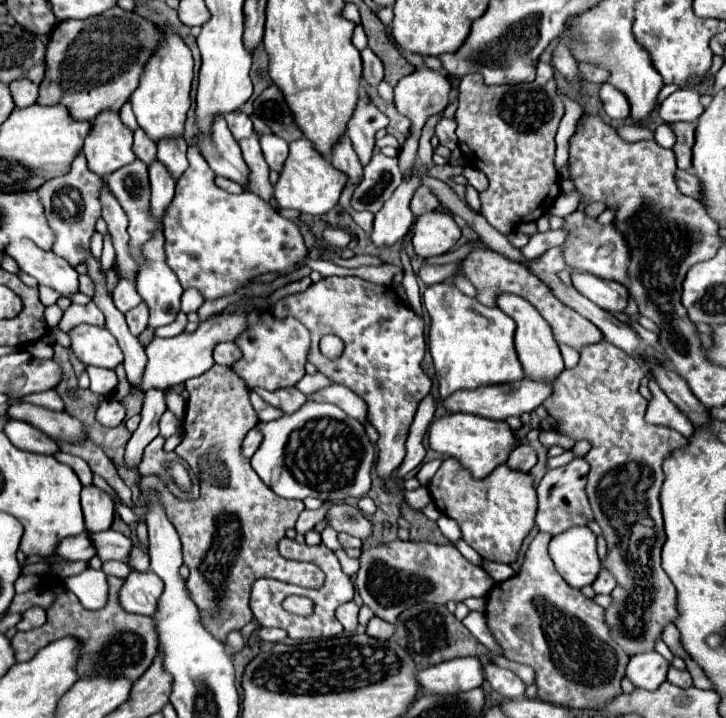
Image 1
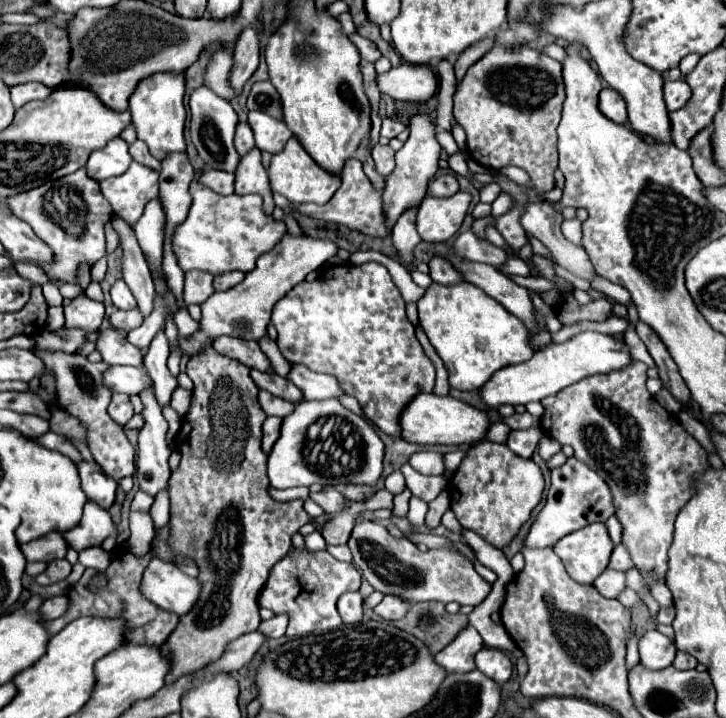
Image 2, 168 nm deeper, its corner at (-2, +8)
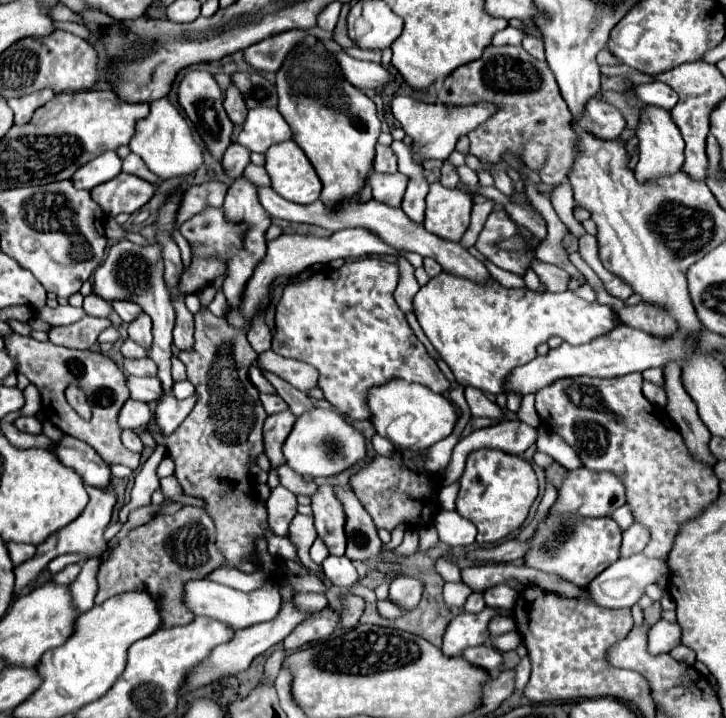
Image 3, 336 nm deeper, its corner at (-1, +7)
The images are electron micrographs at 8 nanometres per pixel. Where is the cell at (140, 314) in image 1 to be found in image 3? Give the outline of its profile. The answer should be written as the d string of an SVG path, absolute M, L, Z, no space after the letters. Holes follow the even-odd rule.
M84 317L78 323L64 325L64 327L52 327L50 331L50 341L54 345L70 347L70 349L90 349L98 335L108 329L112 323L110 319L100 319L100 317Z

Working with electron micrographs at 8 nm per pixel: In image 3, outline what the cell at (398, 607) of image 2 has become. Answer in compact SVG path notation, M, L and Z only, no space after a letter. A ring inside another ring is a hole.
M396 577L390 583L390 591L388 591L388 599L396 601L396 605L400 605L404 611L412 611L422 595L422 583L414 577Z

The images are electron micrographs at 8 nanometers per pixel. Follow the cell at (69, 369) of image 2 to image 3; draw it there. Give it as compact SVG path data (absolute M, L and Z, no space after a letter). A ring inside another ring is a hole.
M12 333L4 337L6 351L12 359L18 361L18 373L26 375L30 383L34 383L42 395L42 413L48 421L52 421L58 429L62 429L66 435L76 437L84 443L88 443L108 465L126 465L132 471L138 469L140 453L132 453L130 449L124 449L120 441L120 427L116 421L118 411L122 409L124 401L128 399L128 387L126 387L126 375L118 369L118 365L102 355L92 351L78 351L54 345L50 341L36 341L32 337L22 337L18 333ZM68 385L78 385L84 389L86 397L92 401L92 417L90 421L84 421L66 401L64 391Z

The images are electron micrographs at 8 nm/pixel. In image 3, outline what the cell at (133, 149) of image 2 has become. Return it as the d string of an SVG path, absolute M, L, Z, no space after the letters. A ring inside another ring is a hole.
M130 153L130 155L124 159L124 163L122 163L122 171L132 173L132 175L138 175L138 177L142 177L142 179L154 183L154 185L160 185L160 183L162 183L160 179L156 179L156 175L148 173L148 169L144 169L144 161L140 161L140 157L136 157L134 153Z

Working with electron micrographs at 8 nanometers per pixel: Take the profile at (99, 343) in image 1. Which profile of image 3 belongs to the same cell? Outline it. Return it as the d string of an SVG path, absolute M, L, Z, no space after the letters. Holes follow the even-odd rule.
M124 357L124 371L130 375L138 375L138 377L156 375L156 365L148 357L144 357L144 359L126 359Z

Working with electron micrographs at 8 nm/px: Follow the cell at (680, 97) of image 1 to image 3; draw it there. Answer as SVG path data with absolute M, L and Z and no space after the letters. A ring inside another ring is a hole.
M654 81L654 83L644 83L636 87L636 95L640 101L648 103L648 105L658 105L666 111L670 111L676 103L678 103L678 93L664 85L662 81Z

